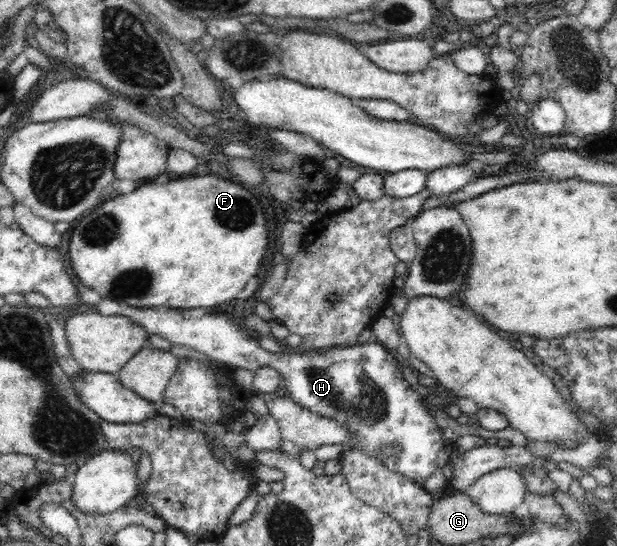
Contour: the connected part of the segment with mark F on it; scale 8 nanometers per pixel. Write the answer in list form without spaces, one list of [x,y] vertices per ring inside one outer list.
[[[196,174],[188,175],[190,178],[180,178],[164,184],[144,184],[136,187],[128,195],[120,195],[117,198],[104,202],[101,206],[96,206],[91,212],[82,216],[76,224],[76,228],[70,234],[70,248],[68,256],[72,261],[72,268],[76,272],[78,280],[84,286],[96,290],[101,298],[112,299],[130,306],[157,308],[166,307],[170,309],[184,308],[210,308],[218,306],[222,302],[228,302],[244,288],[246,282],[251,276],[256,276],[259,267],[264,260],[264,254],[268,248],[268,234],[266,234],[266,220],[264,220],[264,210],[258,204],[258,198],[248,192],[242,184],[229,180],[224,176]]]

